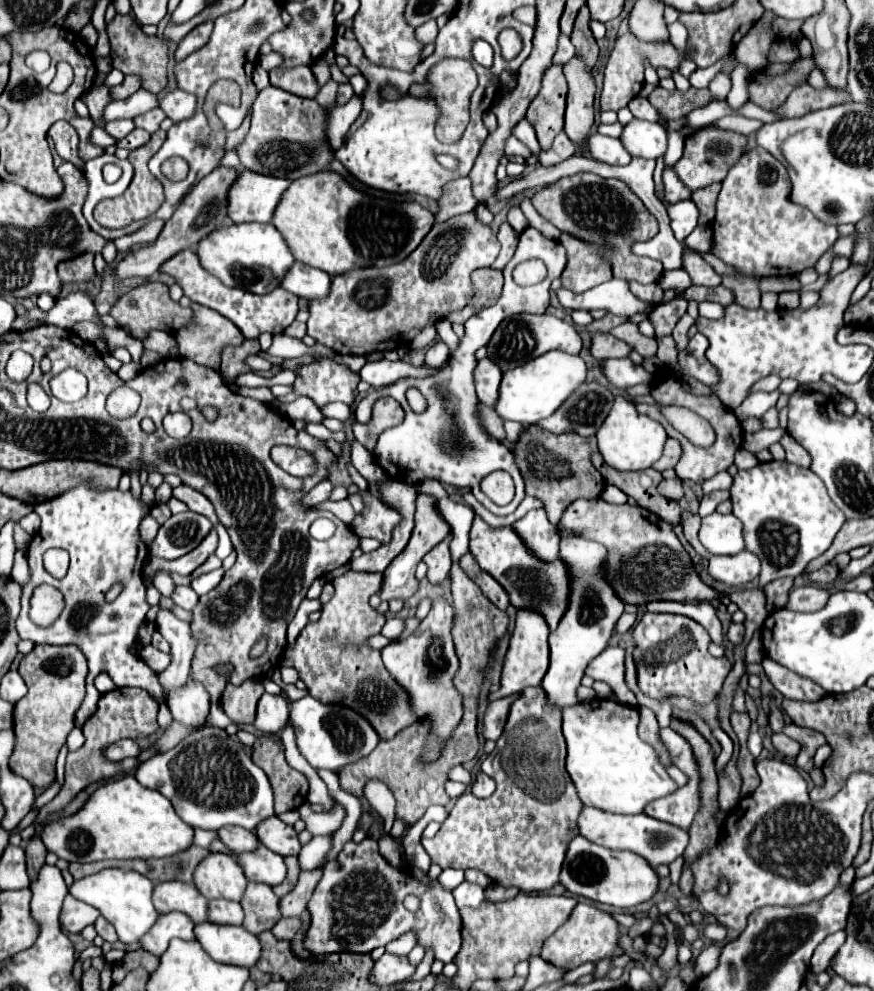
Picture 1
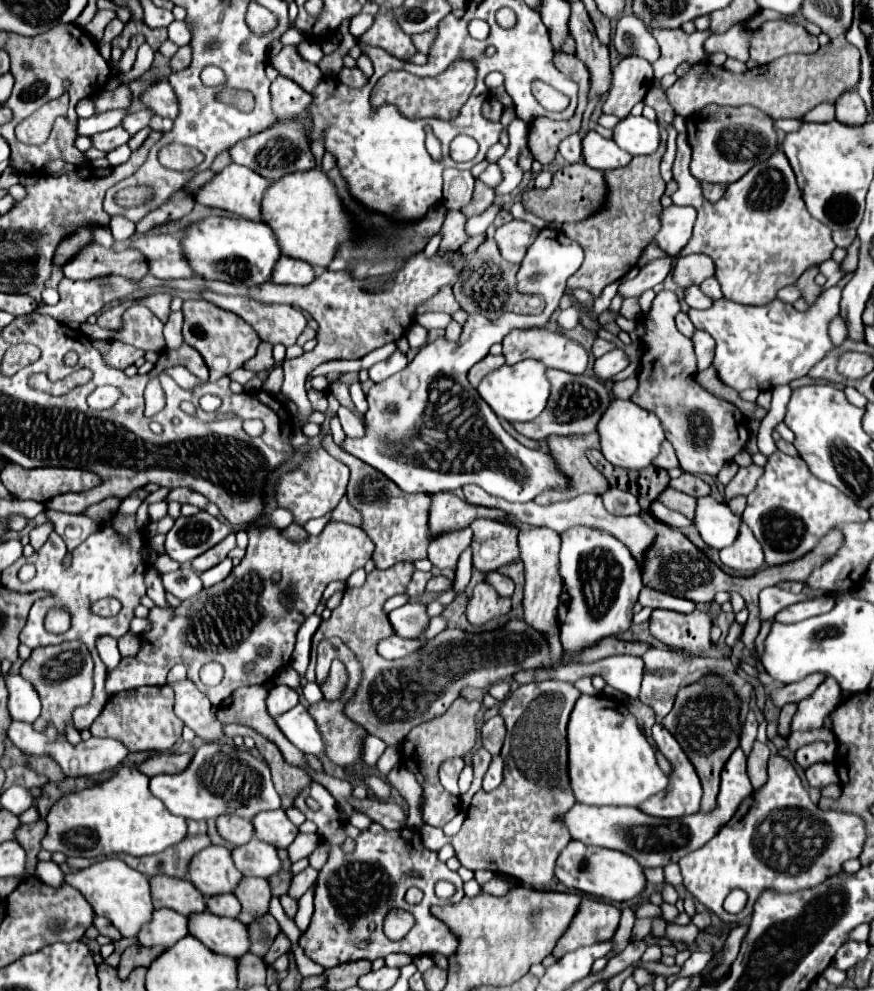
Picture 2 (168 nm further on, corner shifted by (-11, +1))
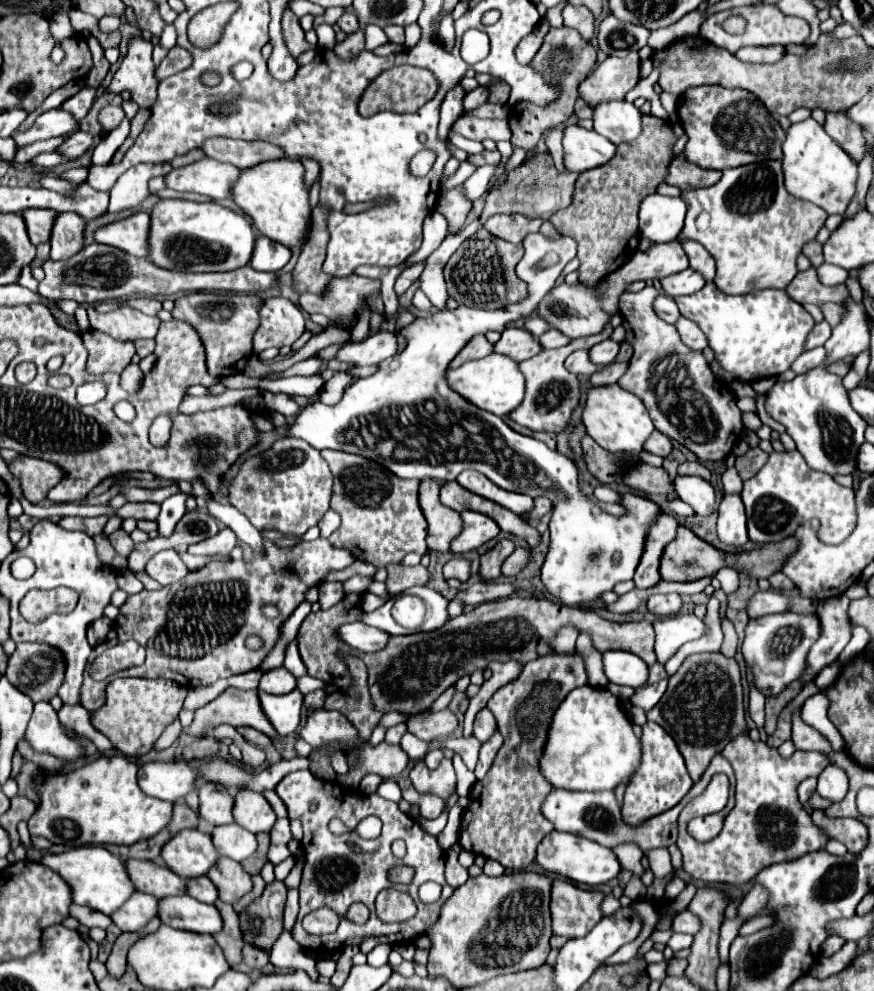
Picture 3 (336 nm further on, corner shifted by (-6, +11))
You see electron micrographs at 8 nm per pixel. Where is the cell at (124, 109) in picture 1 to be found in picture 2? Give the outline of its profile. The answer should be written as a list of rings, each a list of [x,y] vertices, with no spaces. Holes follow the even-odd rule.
[[[111,110],[103,114],[95,114],[91,118],[79,118],[77,120],[77,136],[93,136],[105,130],[111,130],[121,124],[121,120],[127,116],[127,110]]]

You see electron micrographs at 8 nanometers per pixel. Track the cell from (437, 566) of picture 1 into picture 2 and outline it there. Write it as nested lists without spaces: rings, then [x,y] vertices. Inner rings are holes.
[[[451,530],[449,534],[439,534],[429,544],[429,560],[437,568],[455,568],[461,552],[471,544],[471,530]]]

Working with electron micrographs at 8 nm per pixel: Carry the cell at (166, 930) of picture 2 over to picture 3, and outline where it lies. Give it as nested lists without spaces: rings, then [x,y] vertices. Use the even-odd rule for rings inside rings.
[[[134,892],[134,896],[130,896],[128,904],[124,904],[124,908],[120,908],[120,912],[112,914],[112,922],[122,932],[138,932],[152,918],[158,918],[158,898],[142,894],[142,892]]]

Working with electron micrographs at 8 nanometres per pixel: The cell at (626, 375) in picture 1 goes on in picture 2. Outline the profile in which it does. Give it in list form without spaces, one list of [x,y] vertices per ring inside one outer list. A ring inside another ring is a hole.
[[[609,350],[601,358],[595,360],[595,376],[601,380],[609,380],[613,374],[621,372],[629,364],[627,356],[623,350]]]

